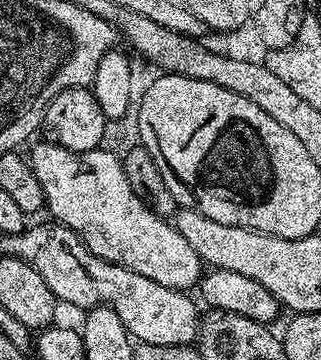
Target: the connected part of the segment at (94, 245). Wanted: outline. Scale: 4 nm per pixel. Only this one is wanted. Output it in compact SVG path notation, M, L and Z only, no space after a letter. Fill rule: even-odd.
M49 141L41 142L33 144L35 147L28 151L28 158L30 168L36 173L36 181L40 181L44 189L45 210L50 211L49 218L53 222L62 223L76 232L87 249L96 253L96 257L109 263L119 263L121 267L140 273L140 277L156 281L156 285L186 291L197 284L204 274L204 264L196 249L192 249L192 245L188 245L188 241L180 237L173 222L167 221L155 211L149 211L144 201L140 201L140 197L132 193L132 185L128 185L128 177L124 177L122 160L117 154L114 156L107 149L69 151Z

